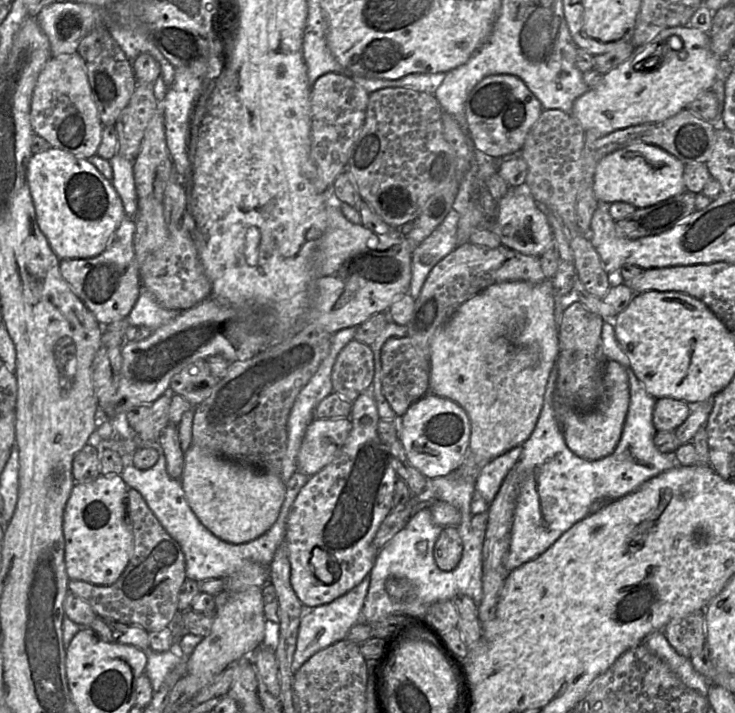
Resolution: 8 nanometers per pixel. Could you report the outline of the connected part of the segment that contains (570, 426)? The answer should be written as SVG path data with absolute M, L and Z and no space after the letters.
M606 360L604 367L604 398L601 404L588 412L577 412L569 406L558 406L556 419L567 447L586 460L598 460L611 454L621 437L630 401L629 380L626 369L614 360Z

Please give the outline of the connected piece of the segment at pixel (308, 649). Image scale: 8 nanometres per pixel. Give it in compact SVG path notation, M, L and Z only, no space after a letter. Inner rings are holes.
M370 574L336 600L317 606L300 620L297 644L292 661L292 671L295 673L311 656L336 642L346 639L350 629L354 626L361 613L365 597L370 585Z

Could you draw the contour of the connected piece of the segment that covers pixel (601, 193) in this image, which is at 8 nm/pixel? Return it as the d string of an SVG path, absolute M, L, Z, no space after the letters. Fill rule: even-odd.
M646 143L632 144L605 156L594 174L598 203L625 202L636 209L647 208L687 191L683 180L685 164L663 149Z

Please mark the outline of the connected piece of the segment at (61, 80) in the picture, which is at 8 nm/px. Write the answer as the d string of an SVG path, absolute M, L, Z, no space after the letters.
M78 52L51 57L46 62L33 90L30 122L34 133L44 138L53 148L85 159L96 155L102 139L103 125L93 100L85 62Z

